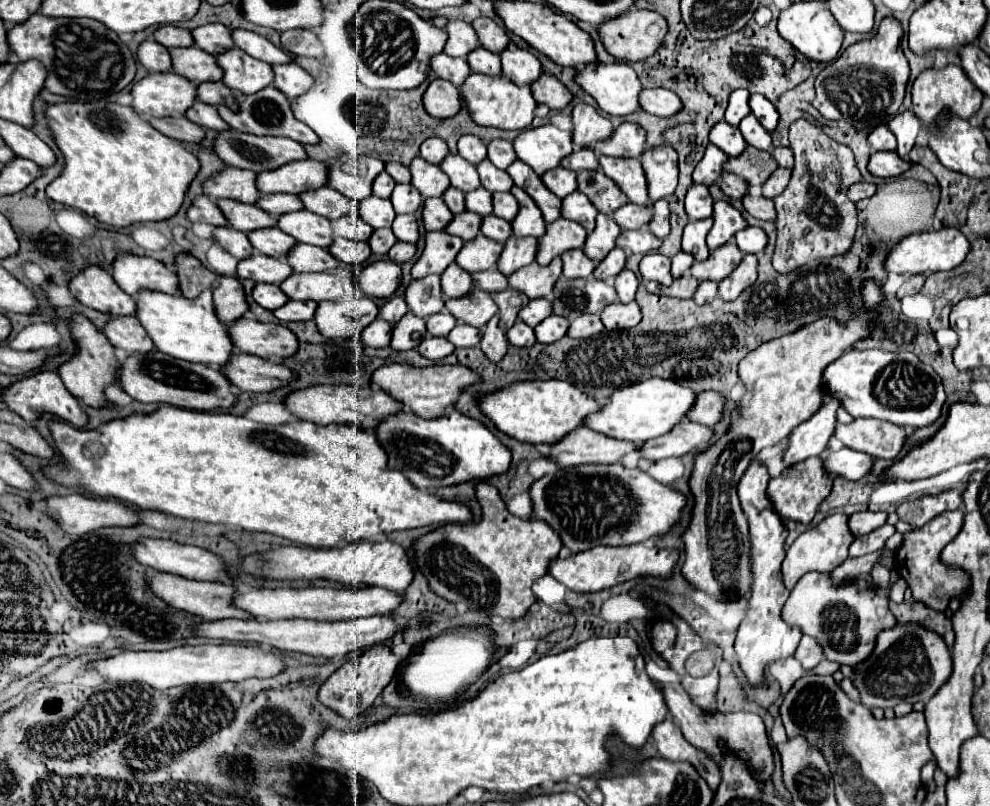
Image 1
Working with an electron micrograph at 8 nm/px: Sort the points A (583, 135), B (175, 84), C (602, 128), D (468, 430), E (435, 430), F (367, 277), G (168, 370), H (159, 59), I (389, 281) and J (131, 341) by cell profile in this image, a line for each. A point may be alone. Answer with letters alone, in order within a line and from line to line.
A C
B
D E
F I
G
H
J

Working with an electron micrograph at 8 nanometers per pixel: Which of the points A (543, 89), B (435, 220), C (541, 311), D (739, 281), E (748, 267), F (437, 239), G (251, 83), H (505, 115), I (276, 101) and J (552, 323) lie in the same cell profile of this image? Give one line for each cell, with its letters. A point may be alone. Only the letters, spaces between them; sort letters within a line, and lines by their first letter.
A
B
C
D E
F
G
H
I
J

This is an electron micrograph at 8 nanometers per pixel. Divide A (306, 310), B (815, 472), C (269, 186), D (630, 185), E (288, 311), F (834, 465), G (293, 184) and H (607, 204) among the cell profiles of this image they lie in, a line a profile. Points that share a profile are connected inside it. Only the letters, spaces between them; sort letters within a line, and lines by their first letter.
A E
B
C G
D
F
H

